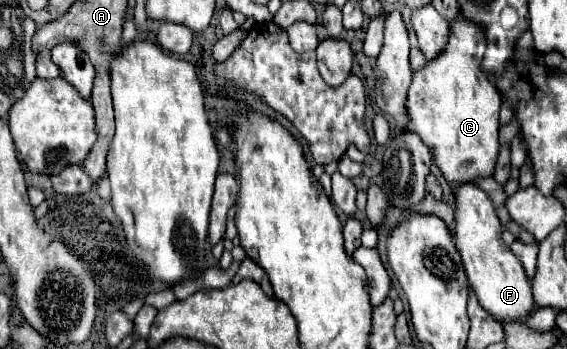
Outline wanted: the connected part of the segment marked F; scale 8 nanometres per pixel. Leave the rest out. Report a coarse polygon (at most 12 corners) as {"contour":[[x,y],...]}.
{"contour":[[475,184],[455,192],[455,244],[499,322],[533,310],[531,280]]}

